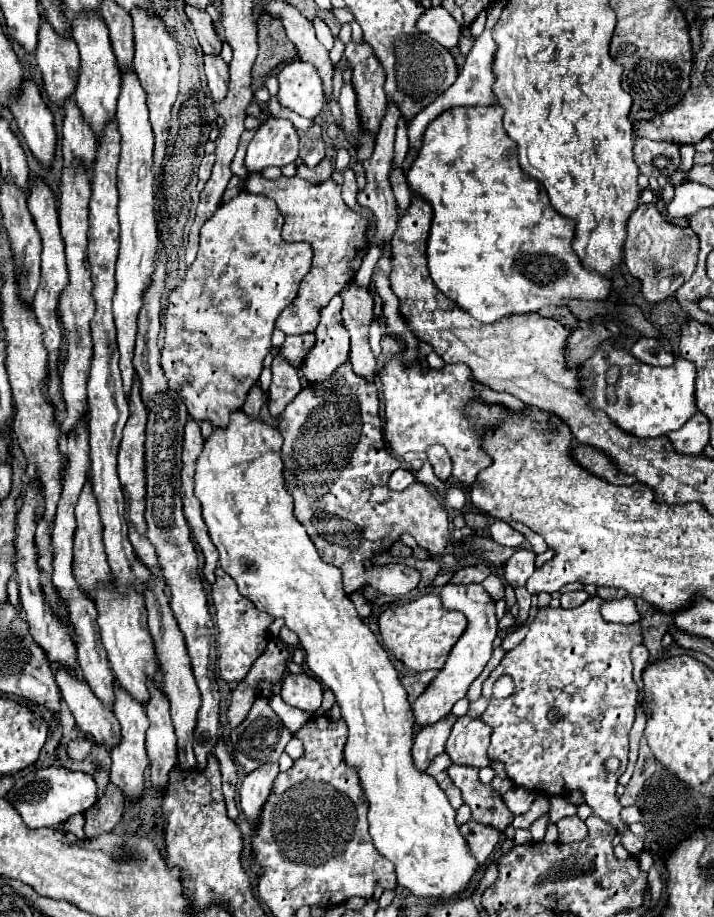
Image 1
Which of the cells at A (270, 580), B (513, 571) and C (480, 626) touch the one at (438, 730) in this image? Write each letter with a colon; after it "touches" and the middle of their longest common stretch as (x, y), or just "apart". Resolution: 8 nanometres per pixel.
A: touches (412, 755)
B: apart
C: touches (434, 722)

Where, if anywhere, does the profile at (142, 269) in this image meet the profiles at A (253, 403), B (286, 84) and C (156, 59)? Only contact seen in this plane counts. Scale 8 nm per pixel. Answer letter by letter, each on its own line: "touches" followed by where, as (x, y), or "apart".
A: apart
B: apart
C: touches (149, 121)

